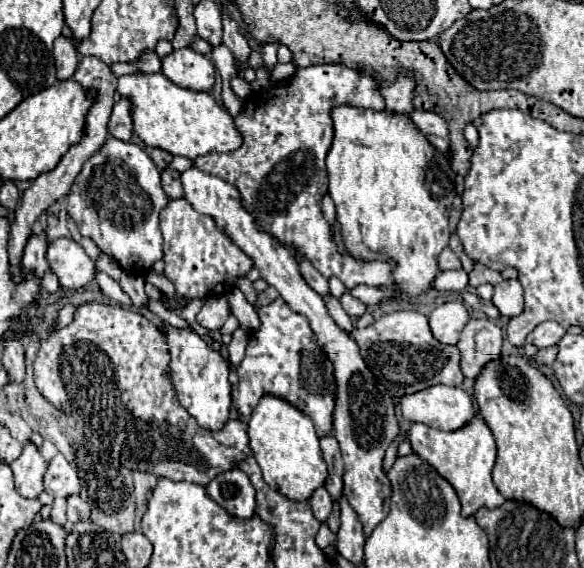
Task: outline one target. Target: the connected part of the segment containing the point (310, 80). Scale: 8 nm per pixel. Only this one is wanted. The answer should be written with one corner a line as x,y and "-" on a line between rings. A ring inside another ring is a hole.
343,63
297,69
289,85
277,85
255,93
253,101
249,99
241,115
235,117
235,125
245,139
241,149
225,155
199,157
195,161
195,165
219,165
219,177
239,189
243,207
255,217
261,231
291,247
323,277
339,277
347,289
355,289
357,285
389,287
391,265
381,261
365,263
339,253
331,239
329,223
323,219
321,199
327,193
325,155
333,143
331,111
341,105
385,111
381,83
379,77
367,75
365,71
359,73

